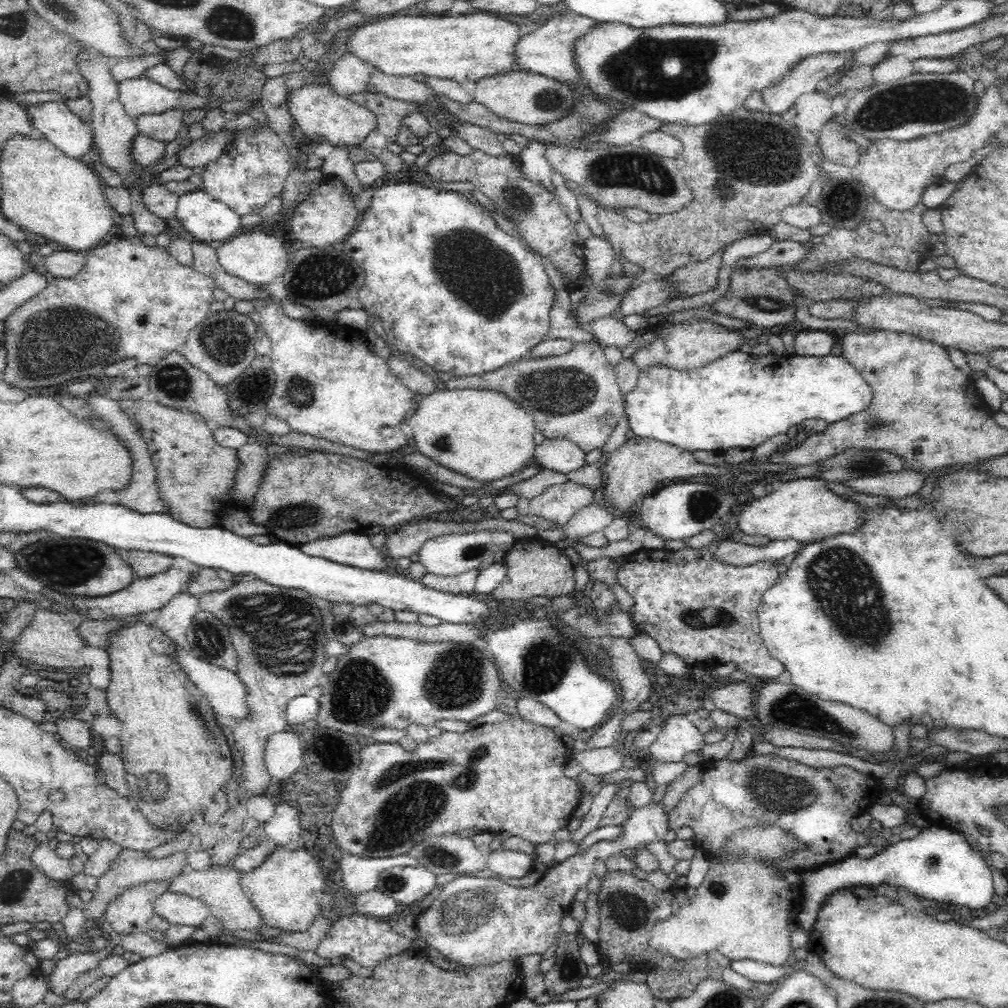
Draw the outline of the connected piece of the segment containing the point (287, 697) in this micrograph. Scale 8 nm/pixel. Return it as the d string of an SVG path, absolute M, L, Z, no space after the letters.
M256 578L248 583L235 581L225 590L204 594L199 598L199 608L208 612L227 630L239 656L237 675L247 690L247 708L251 710L250 718L244 718L234 724L235 745L243 760L243 782L241 786L249 796L260 796L270 784L270 775L264 766L264 746L269 735L284 732L287 721L288 702L294 698L307 695L316 685L323 683L323 664L325 655L325 630L323 626L322 606L308 592L271 586Z

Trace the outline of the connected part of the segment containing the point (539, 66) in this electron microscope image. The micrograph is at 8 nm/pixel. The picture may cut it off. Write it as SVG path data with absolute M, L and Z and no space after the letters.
M564 9L562 12L546 20L540 28L524 34L515 48L515 56L518 57L518 69L530 74L546 76L558 81L566 81L575 86L576 80L581 80L579 75L579 66L575 64L575 40L582 38L596 27L596 21L587 16L580 16L570 9Z

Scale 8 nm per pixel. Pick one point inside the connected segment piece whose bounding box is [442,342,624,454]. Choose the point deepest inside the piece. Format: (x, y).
(575, 397)

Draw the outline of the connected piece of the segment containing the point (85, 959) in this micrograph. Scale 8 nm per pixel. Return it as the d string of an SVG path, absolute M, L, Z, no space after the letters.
M108 946L105 950L92 949L87 953L74 952L72 955L60 959L57 968L48 976L48 990L58 997L64 997L68 987L76 980L79 973L98 966L112 949Z

